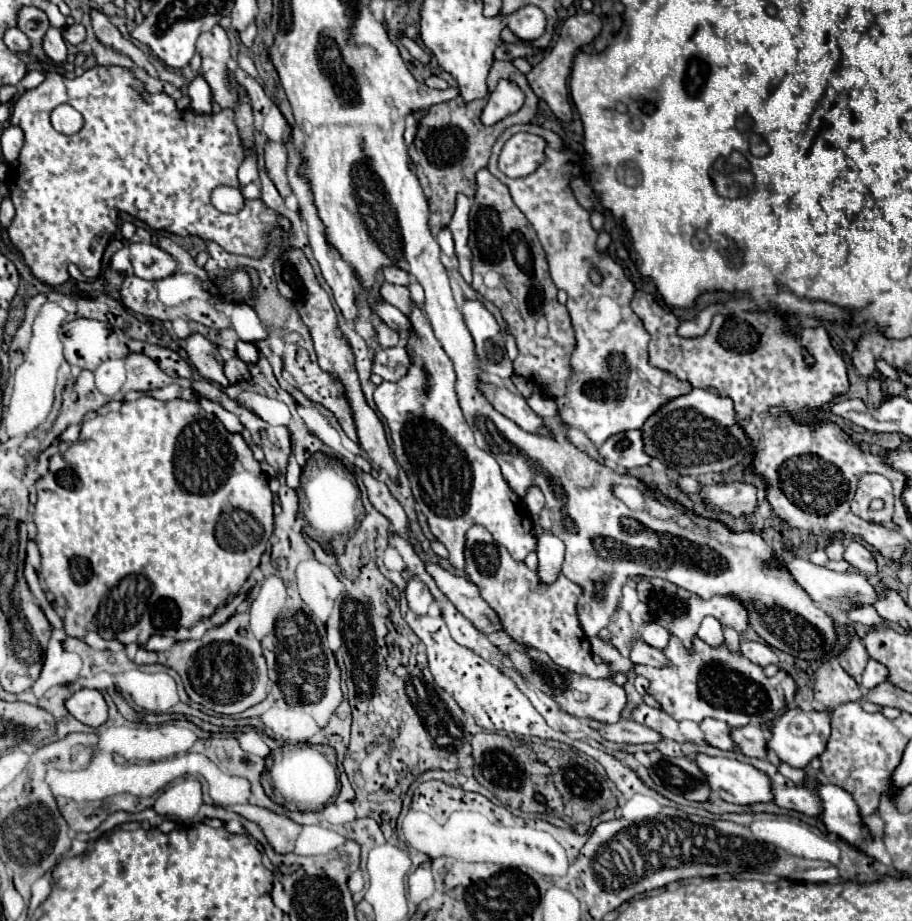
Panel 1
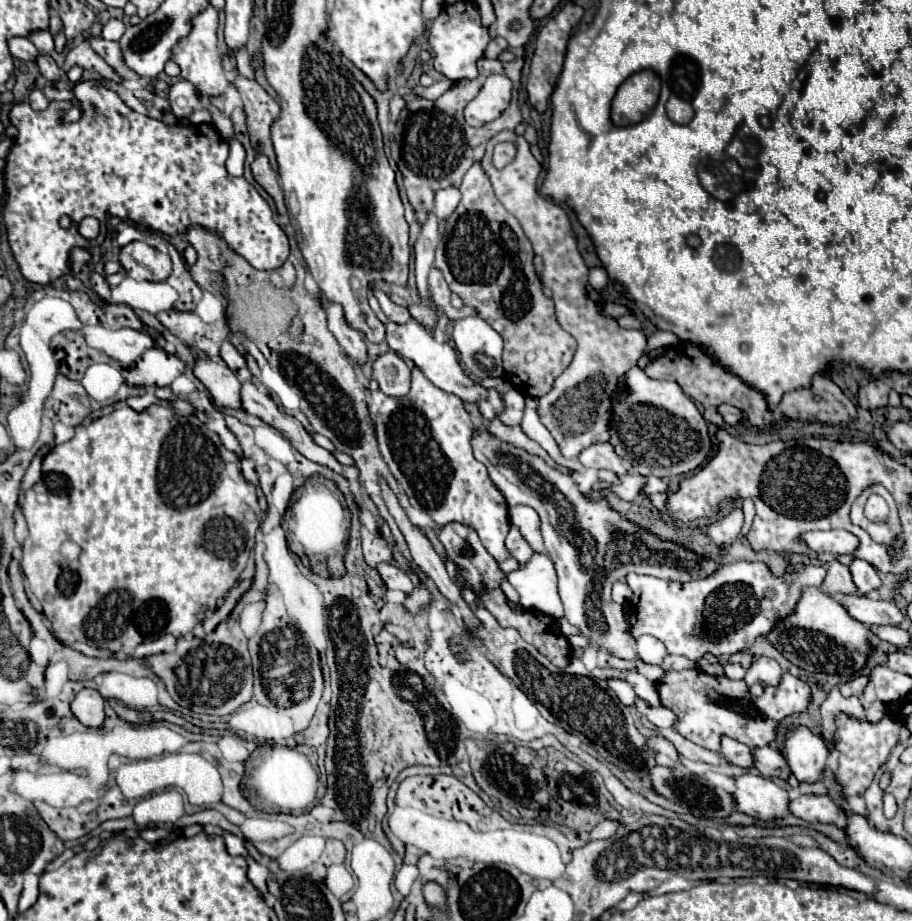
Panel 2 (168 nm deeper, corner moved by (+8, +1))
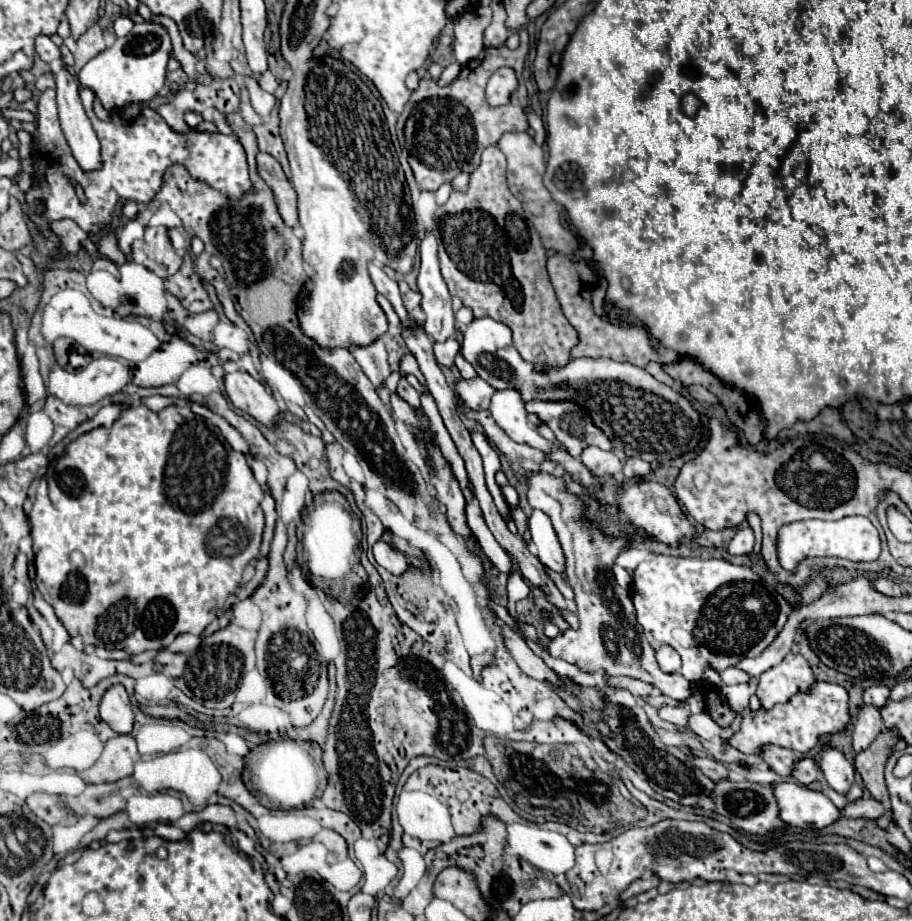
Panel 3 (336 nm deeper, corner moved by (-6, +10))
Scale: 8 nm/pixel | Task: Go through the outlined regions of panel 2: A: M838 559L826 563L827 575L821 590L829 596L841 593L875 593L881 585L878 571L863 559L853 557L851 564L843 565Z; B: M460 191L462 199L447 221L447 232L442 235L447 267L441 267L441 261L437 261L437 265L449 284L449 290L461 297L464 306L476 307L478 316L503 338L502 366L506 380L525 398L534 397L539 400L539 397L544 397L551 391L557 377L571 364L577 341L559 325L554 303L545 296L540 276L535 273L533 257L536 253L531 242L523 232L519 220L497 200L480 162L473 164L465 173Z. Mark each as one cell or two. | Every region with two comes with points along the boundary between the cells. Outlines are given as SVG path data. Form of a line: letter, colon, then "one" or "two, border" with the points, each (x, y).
A: two, border (848, 565), (852, 582), (858, 591)
B: one

